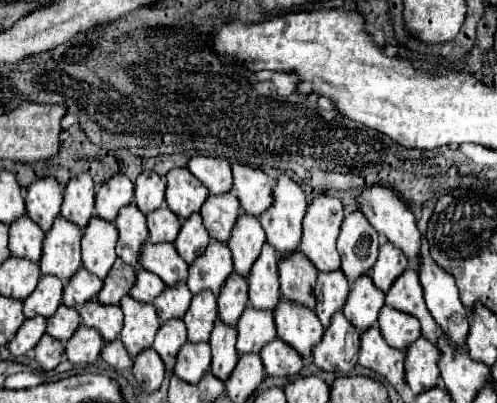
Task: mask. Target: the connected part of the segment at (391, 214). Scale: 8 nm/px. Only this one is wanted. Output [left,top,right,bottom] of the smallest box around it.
[357,184,419,264]

